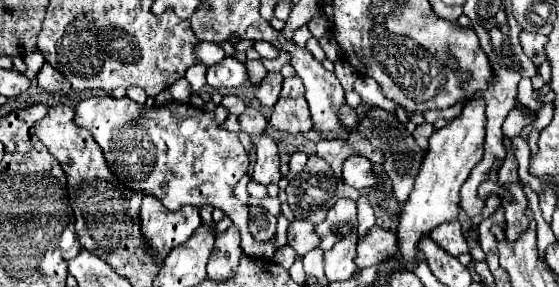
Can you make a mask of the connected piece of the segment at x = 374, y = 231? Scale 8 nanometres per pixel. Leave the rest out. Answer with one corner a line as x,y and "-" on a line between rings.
380,226
368,228
366,236
358,240
358,256
354,258
358,270
376,266
396,252
396,234

